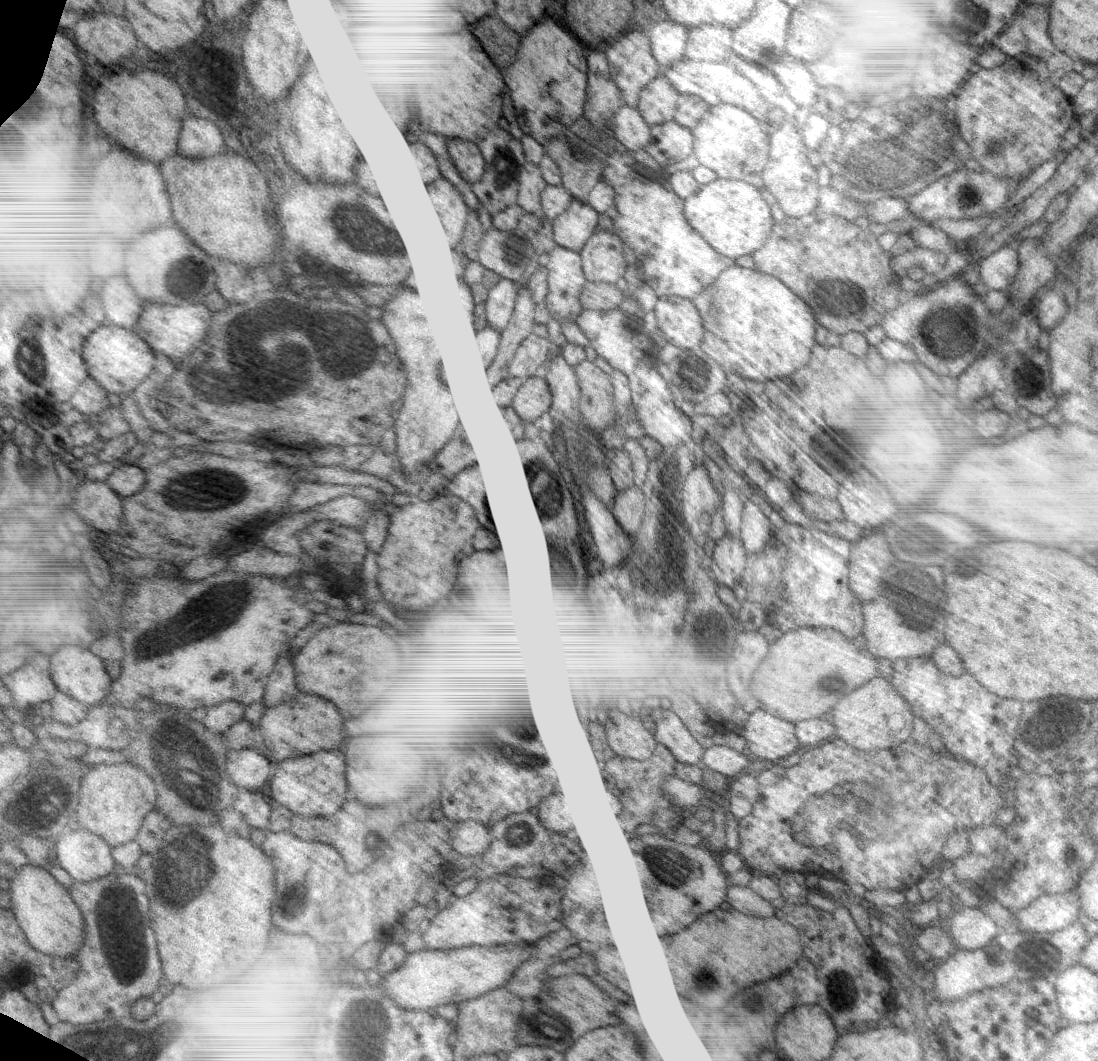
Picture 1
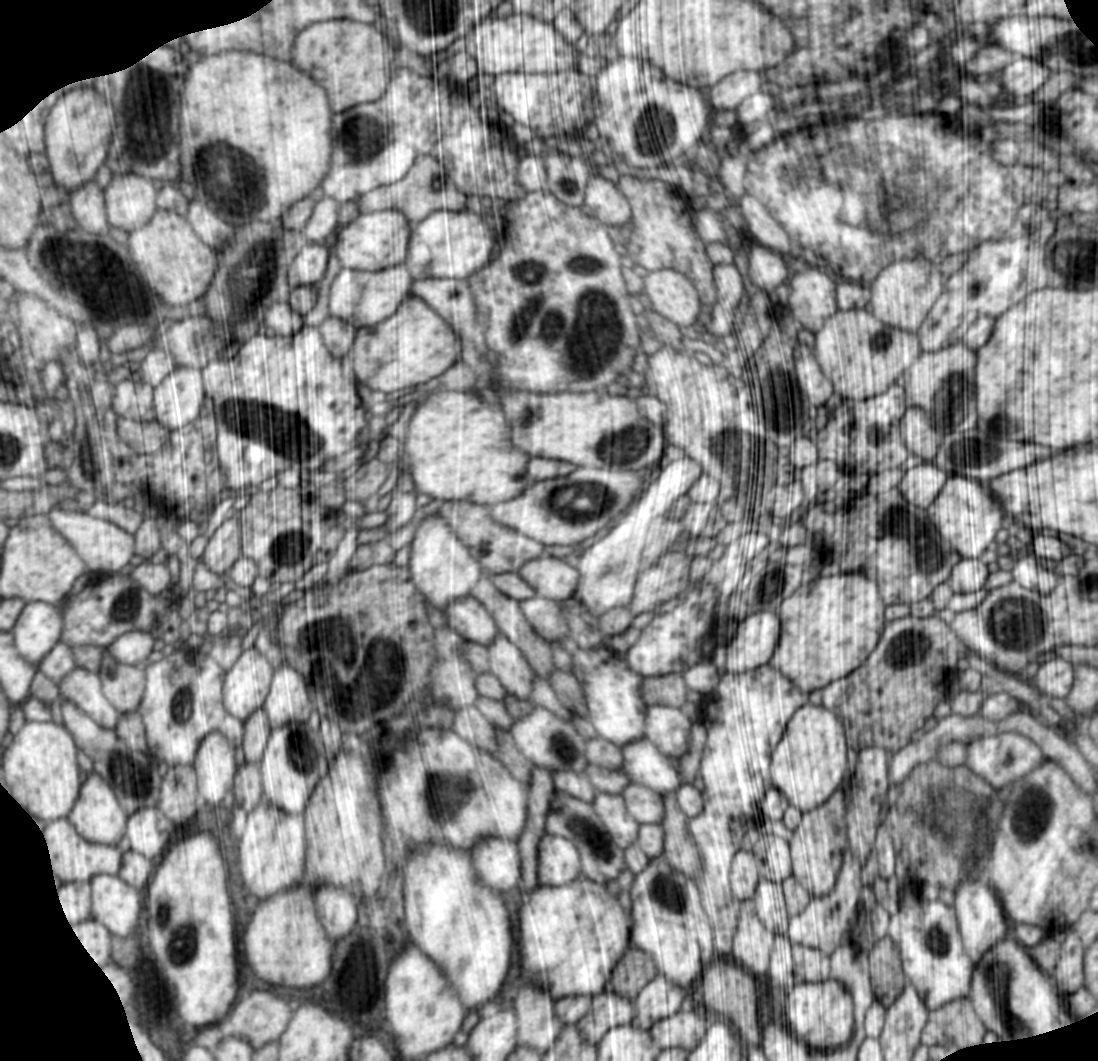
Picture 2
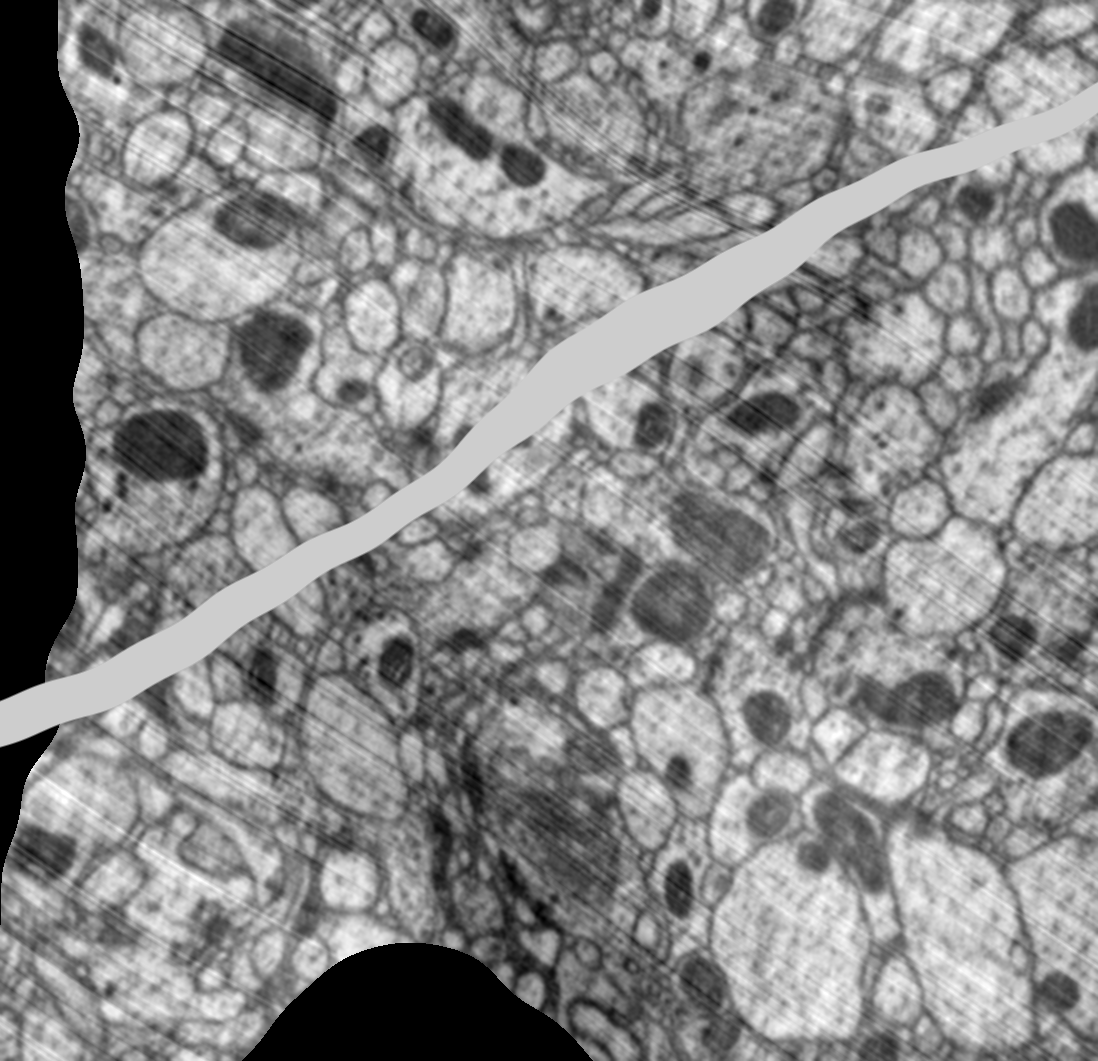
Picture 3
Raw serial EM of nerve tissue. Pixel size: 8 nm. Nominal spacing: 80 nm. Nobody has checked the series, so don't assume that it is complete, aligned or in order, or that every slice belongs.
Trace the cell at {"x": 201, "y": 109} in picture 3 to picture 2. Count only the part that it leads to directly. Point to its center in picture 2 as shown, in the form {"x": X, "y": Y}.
{"x": 88, "y": 207}

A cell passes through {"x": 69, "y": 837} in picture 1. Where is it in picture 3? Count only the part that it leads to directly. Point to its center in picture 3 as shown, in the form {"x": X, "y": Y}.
{"x": 224, "y": 148}

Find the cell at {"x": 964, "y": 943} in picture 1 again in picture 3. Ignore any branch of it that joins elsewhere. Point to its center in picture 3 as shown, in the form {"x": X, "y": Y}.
{"x": 531, "y": 991}

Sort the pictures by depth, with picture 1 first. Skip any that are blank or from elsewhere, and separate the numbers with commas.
1, 2, 3

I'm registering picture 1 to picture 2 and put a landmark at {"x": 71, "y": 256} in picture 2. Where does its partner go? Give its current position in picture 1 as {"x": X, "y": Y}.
{"x": 18, "y": 816}

